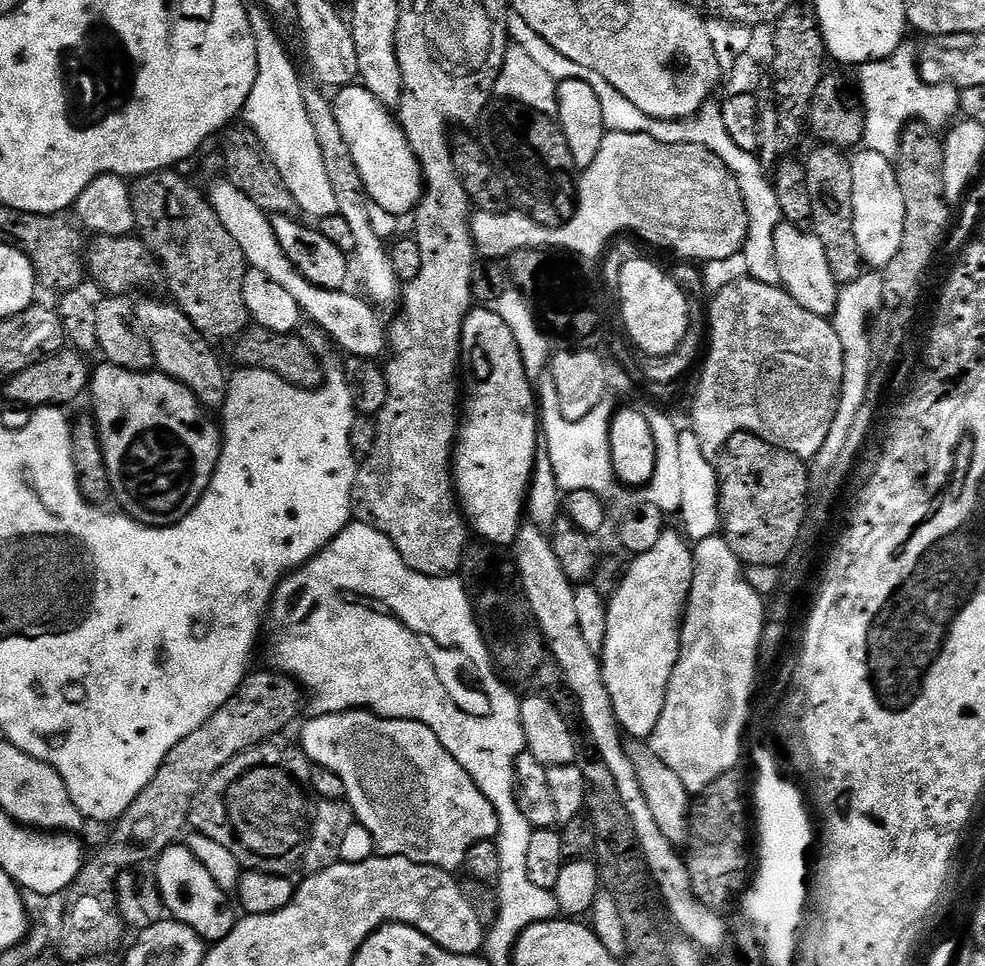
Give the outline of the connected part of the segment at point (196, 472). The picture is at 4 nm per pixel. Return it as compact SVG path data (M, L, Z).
M100 362L100 365L95 365L94 371L90 376L90 397L92 396L92 400L96 403L96 416L94 415L94 423L100 434L100 444L104 447L104 457L106 458L106 470L110 474L110 482L112 483L112 494L115 500L115 503L120 503L125 513L131 516L133 520L138 524L145 524L148 528L169 528L171 524L176 524L182 518L186 518L186 514L190 514L190 510L194 510L194 506L199 502L202 498L202 494L205 490L210 486L210 482L212 481L212 475L214 474L214 470L218 466L218 462L220 461L220 446L222 443L222 432L219 427L216 428L212 425L212 420L209 413L206 411L203 404L201 404L200 399L198 399L195 394L192 393L190 389L186 386L182 386L179 384L177 380L172 380L168 376L164 375L163 372L159 370L149 370L146 372L131 372L130 370L126 370L125 368L119 368L118 366L114 366L113 364L109 364L107 362Z

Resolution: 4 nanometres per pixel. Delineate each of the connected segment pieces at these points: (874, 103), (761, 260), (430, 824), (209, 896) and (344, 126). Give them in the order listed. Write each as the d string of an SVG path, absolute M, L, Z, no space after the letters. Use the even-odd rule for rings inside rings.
M902 46L895 56L875 64L863 65L860 76L859 95L865 114L863 147L892 158L899 153L900 136L905 127L913 122L928 125L933 130L951 125L960 109L960 92L951 84L927 84L920 77L918 56L908 46Z
M511 19L509 21L509 35L513 43L520 47L521 51L524 51L544 73L550 74L552 80L557 82L584 80L588 83L595 81L594 87L598 94L599 105L602 106L603 122L607 131L646 133L648 136L654 137L656 141L664 142L666 145L700 145L721 158L727 168L738 178L743 202L746 204L748 232L743 253L746 256L748 275L751 279L764 281L767 284L776 284L779 281L780 271L778 270L777 254L774 250L774 232L784 217L777 194L769 177L768 180L765 177L766 174L758 160L759 157L740 149L732 141L732 137L730 137L724 125L719 103L709 102L704 104L696 115L686 120L652 119L642 114L632 102L622 97L622 94L619 94L618 90L614 90L604 79L596 78L584 66L566 58L564 54L558 53L558 50L554 50L540 35L534 33L534 30L531 30L524 20Z
M367 710L339 712L329 716L313 715L311 719L312 721L300 732L299 747L313 765L320 765L326 770L333 771L342 780L342 785L345 787L346 802L352 807L352 812L356 815L359 824L366 826L366 830L370 830L379 855L410 858L416 864L429 864L444 872L455 873L457 870L463 869L464 859L470 846L483 840L495 841L496 837L500 835L500 819L496 813L496 808L488 801L486 794L482 794L482 790L478 790L474 778L470 778L470 774L466 774L466 770L462 766L458 766L458 762L448 753L446 746L442 746L442 742L438 742L438 734L434 734L434 730L430 730L430 726L417 720L391 720L385 716L377 716L375 712Z
M177 842L170 845L167 850L160 853L155 864L155 884L160 890L163 907L171 919L190 926L190 930L197 932L205 942L215 942L226 938L226 934L234 930L238 912L234 904L234 909L232 909L232 904L228 901L231 900L229 893L222 891L218 882L210 878L206 866L202 866L202 862L194 858L187 843Z
M359 83L339 89L331 97L332 113L342 132L342 138L354 160L354 166L364 183L364 191L377 209L392 216L404 216L413 211L423 195L423 179L419 164L408 145L408 139L397 117L380 104Z

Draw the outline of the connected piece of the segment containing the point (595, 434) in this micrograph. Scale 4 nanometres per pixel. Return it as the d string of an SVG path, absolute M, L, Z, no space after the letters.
M608 406L595 408L586 418L570 422L562 417L561 407L540 408L541 433L546 440L546 459L554 466L554 478L561 493L586 490L595 496L609 498L618 489L618 481L612 470L612 451L608 441L608 431L612 429L613 409Z

